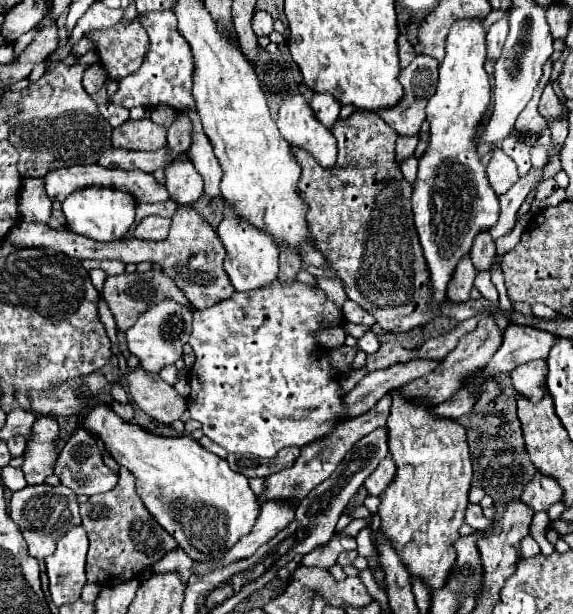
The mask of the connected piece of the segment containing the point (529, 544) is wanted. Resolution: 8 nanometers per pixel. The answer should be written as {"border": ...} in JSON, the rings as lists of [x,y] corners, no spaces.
{"border":[[[525,537],[525,539],[521,541],[521,557],[533,557],[533,555],[537,555],[537,553],[539,553],[537,541],[535,541],[533,537]]]}

